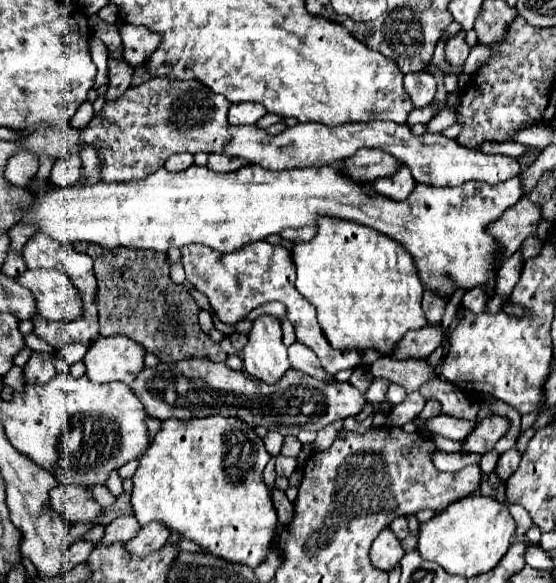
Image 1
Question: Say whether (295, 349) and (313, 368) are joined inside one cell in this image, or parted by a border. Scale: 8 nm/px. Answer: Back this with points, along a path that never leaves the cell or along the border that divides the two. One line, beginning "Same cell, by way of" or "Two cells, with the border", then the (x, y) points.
Same cell, by way of (311, 369)

